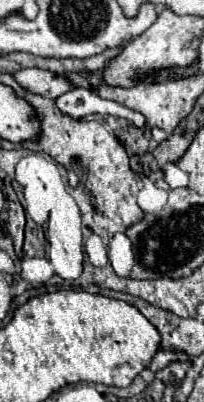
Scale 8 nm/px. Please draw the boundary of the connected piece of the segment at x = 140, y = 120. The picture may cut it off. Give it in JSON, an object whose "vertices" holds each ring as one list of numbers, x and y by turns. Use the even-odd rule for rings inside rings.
{"vertices":[[72,88,70,92,58,96,56,108,64,116,70,116,76,120,86,118,90,114,112,114,112,116,128,118,136,128,144,128,144,124,146,124,146,118,140,112,134,112,118,102,104,100,94,90,86,90,86,88]]}

